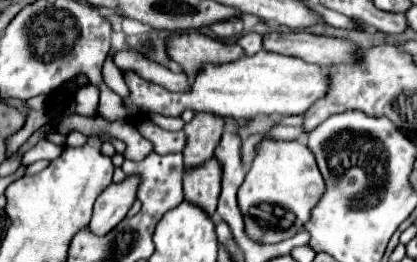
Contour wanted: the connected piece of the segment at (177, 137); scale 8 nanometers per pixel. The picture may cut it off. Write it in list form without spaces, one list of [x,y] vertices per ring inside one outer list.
[[[142,120],[138,124],[138,132],[152,142],[154,152],[158,154],[172,154],[172,152],[182,152],[182,148],[186,146],[186,134],[180,132],[168,132],[162,130],[160,126],[156,126],[152,120]]]

